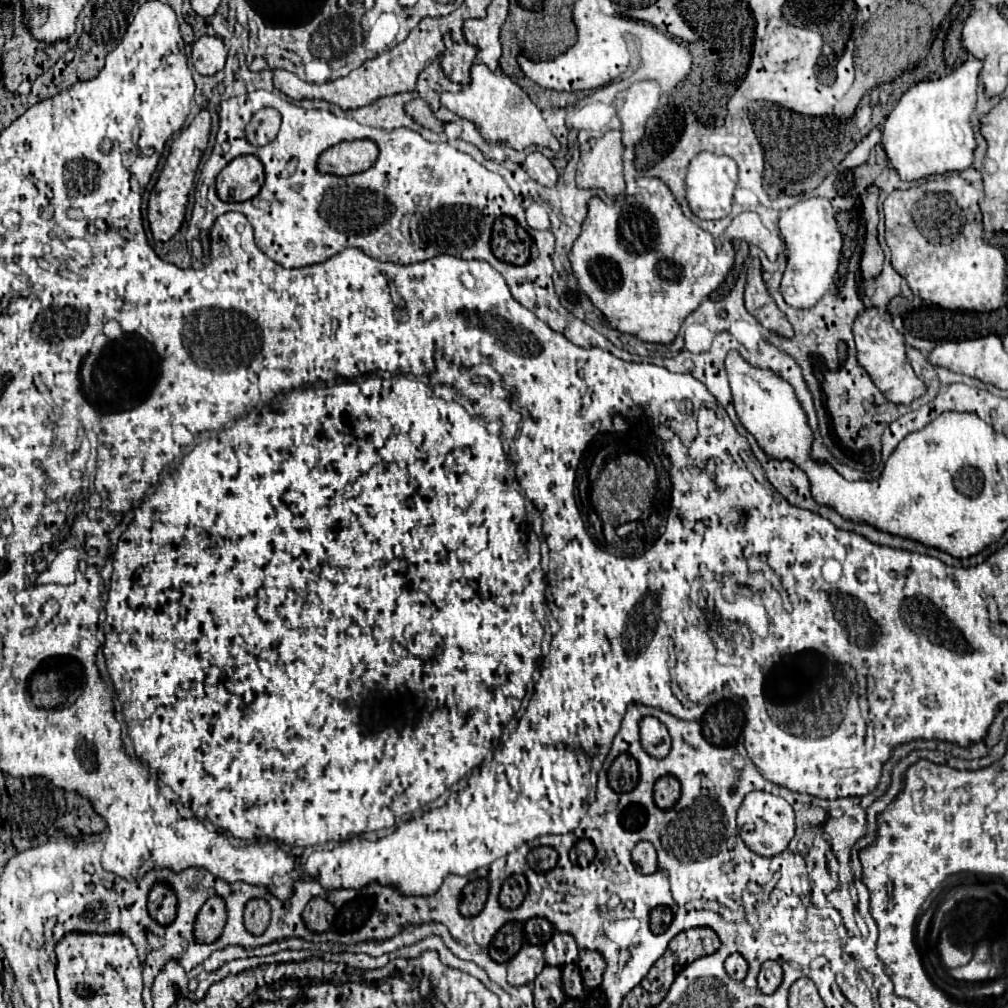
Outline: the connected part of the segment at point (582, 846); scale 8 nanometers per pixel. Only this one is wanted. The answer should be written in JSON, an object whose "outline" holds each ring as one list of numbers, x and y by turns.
{"outline":[[579,840,579,842,575,844,575,852,579,854,579,858,581,858,585,864,591,862,593,856,595,856,595,848,593,848,593,844,591,844,589,840]]}

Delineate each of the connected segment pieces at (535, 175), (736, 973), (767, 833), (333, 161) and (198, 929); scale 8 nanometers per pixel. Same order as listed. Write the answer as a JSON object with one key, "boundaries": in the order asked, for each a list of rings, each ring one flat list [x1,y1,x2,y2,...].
{"boundaries":[[[531,152,527,154,525,162,523,162,525,172,539,184,551,188,557,184,557,170,553,168,553,164,539,152]],[[731,954,725,960,725,970,733,980,743,980,745,974,747,974,747,962,745,962,745,958,741,954]],[[749,792,737,812,737,826,739,836,749,850,771,858,781,854,795,836,795,812,791,804,779,796,773,796,769,792]],[[371,140,339,142,321,154,321,158,317,160,317,170,321,170,323,174,351,176,367,170,375,162,377,154,377,144]],[[219,896,209,898,199,914,197,914,197,922,195,922,195,942,201,944,209,944,215,942,225,926,227,920,227,910,225,910,225,902]]]}

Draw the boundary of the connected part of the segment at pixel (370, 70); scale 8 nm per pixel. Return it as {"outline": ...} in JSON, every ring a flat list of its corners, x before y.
{"outline":[[423,18,419,22,419,26,411,30,411,34,407,36,405,42,397,44,393,50,389,50,373,60,367,60,361,68,353,70,345,78,339,78,335,82,325,82,325,84,309,84,287,70,275,70,273,84,277,90,281,90,283,94,287,94,293,100,325,100,325,102,337,104,341,110,361,108,361,106,367,106,383,96,391,96,391,94,399,94,399,92,413,92,419,72,431,60,435,60,439,54,443,54,443,50,425,50,425,42,429,42,429,44,441,42,441,36,443,36,441,20,439,18,437,20]]}

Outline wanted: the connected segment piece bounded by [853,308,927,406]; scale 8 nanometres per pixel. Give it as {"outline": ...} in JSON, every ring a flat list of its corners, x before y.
{"outline":[[869,308,865,310,853,324,855,344,857,344,857,362,861,368,867,370,873,384,885,394,887,400,893,404,911,404,915,398,925,394,925,384,915,376,911,364,905,356,905,340,895,330,891,316,883,308]]}

